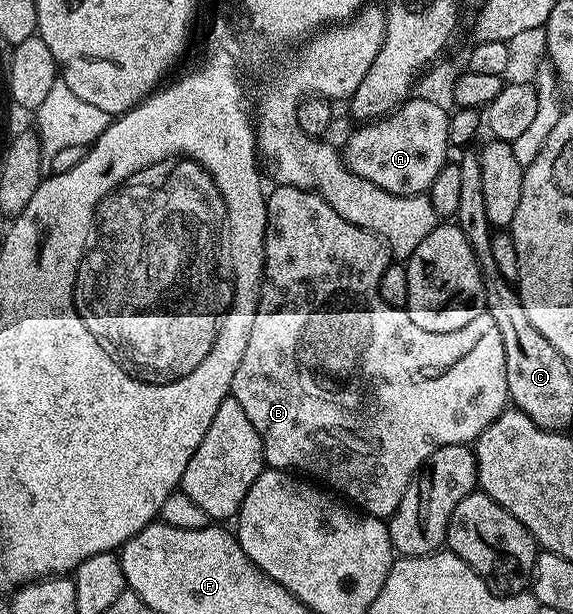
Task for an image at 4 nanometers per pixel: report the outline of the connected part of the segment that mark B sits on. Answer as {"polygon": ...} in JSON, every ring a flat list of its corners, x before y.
{"polygon":[[283,184,277,185,273,190,275,192,271,191,266,197,264,278,260,290,260,306,256,310,244,358,236,369,236,375,232,377,230,395,236,398,236,402,240,402,240,406,244,406,244,414,248,414,252,426,256,426,256,434,262,436,264,458,269,467,297,470,318,482,326,479,325,483,339,497,357,506,367,516,389,518,400,506,404,494,411,491,420,469,429,460,430,455,440,450,440,446,469,445,478,439,478,435,501,412,507,411,510,391,504,362,504,338,500,334,500,326,496,326,496,318,492,318,492,314,484,310,479,316,472,318,468,326,460,326,460,330,455,332,436,334,420,330,420,326,412,322,405,308,393,308,388,306,388,302,384,302,384,298,380,298,380,278,392,263,391,253,383,241,368,230,340,218,340,214,336,214,336,210,332,210,332,206,328,206,328,202,324,202,320,194]]}

